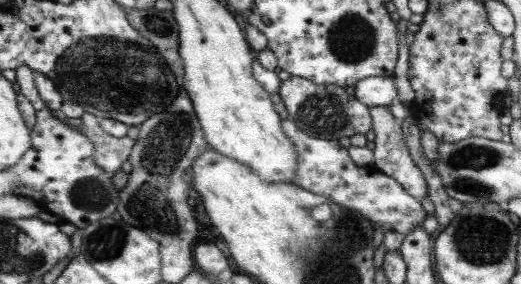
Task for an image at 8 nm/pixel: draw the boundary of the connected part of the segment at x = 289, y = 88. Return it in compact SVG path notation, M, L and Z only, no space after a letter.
M290 77L282 81L279 96L285 103L288 117L310 135L324 140L339 140L341 137L365 135L373 129L373 116L369 106L344 90L343 87L315 84L302 77Z

